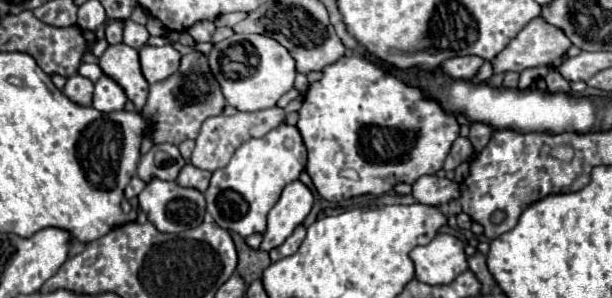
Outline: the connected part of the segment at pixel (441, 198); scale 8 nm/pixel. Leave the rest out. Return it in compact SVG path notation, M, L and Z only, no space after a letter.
M423 175L413 183L413 197L423 205L447 205L451 199L459 197L459 185L435 175Z

